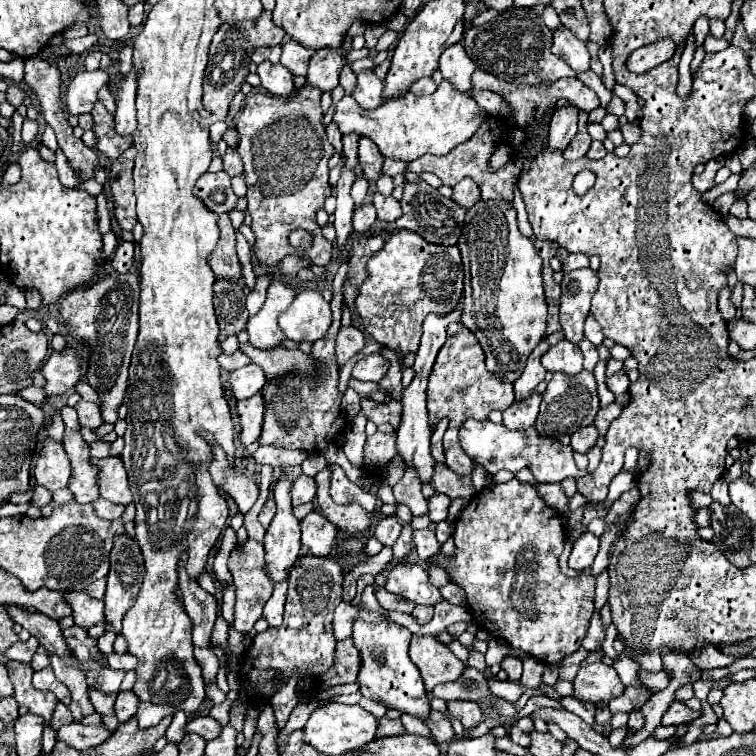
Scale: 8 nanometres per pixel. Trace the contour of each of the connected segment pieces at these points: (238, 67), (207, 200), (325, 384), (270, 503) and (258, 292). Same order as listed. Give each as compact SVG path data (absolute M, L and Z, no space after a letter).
M264 10L260 14L260 18L256 22L252 20L244 20L244 22L222 22L222 26L218 28L218 32L214 34L214 40L210 44L210 58L208 58L208 68L206 68L206 78L204 78L204 108L210 112L208 118L204 120L204 126L210 126L218 120L226 120L226 112L228 106L234 98L236 92L240 92L240 86L244 84L248 72L248 64L250 64L250 56L254 54L254 50L262 48L262 46L276 46L284 40L284 30L276 28L272 24L272 16L268 10Z
M224 170L204 172L194 188L196 188L196 196L216 214L230 212L236 206L238 196L234 194L230 186L230 176Z
M342 256L342 264L334 276L332 282L332 324L328 328L328 334L314 342L314 348L310 352L312 358L318 358L326 366L320 368L320 374L310 378L302 384L302 376L282 376L276 380L268 380L264 386L264 398L266 398L266 416L262 426L262 436L258 438L260 444L274 444L280 448L296 448L302 452L326 452L330 444L344 442L346 434L346 418L340 414L340 392L338 392L338 381L340 367L336 362L335 345L336 334L340 330L340 318L342 318L342 306L344 306L344 282L348 280L348 256Z
M268 498L268 500L266 500L266 504L264 504L264 508L260 510L260 516L258 516L258 520L260 520L260 524L262 524L264 528L268 528L268 524L272 522L272 518L274 518L274 512L276 512L274 500L272 500L272 498Z
M260 276L258 282L256 282L256 290L246 296L246 308L248 308L250 316L260 312L260 308L264 304L264 298L266 298L266 288L268 286L270 286L270 278L268 276Z

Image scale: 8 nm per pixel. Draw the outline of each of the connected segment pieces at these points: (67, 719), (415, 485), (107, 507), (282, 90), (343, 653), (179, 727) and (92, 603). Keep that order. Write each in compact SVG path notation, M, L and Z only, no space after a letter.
M58 702L58 706L56 706L56 710L54 710L54 716L52 716L50 726L52 726L54 730L58 730L62 724L70 724L70 722L72 722L72 714L70 714L68 706L64 706L62 702Z
M406 470L400 482L394 486L396 502L406 504L414 516L428 512L428 500L420 492L420 478L416 478L416 470Z
M98 498L96 502L92 502L96 516L100 516L102 520L116 520L122 516L124 506L116 506L114 502L104 502L104 498Z
M262 62L258 66L258 76L262 80L262 86L274 96L290 96L294 92L294 76L280 62Z
M346 638L340 640L336 646L334 666L326 674L321 674L320 678L324 685L332 687L356 682L358 672L360 672L360 650L356 650L352 638Z
M180 710L176 716L174 716L174 720L172 720L172 724L168 726L168 730L166 730L166 738L168 738L168 742L180 742L182 738L184 738L184 724L186 724L186 720L188 720L188 716L184 714L184 710Z
M70 592L66 594L66 602L74 610L74 622L80 628L92 628L92 626L108 626L104 622L104 602L88 596L86 592Z

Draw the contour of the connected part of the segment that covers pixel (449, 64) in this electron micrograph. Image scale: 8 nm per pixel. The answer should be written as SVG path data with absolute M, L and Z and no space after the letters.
M460 42L448 46L440 54L440 72L442 72L444 80L450 80L458 90L472 88L470 82L472 82L474 70L476 70L476 66L468 58L468 54L464 52L464 46Z

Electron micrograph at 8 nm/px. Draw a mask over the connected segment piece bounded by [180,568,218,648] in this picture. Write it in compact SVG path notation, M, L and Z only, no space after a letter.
M180 568L180 592L184 596L184 606L194 620L192 642L196 648L210 648L212 628L218 614L218 602L212 594L202 590L192 578L188 578L186 570Z

